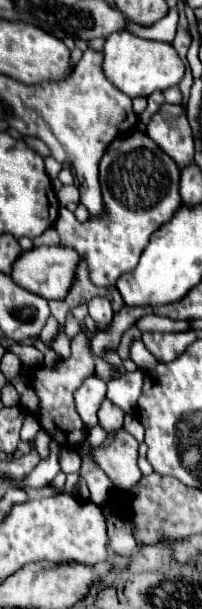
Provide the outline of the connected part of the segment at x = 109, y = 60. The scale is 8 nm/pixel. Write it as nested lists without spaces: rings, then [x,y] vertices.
[[[115,32],[105,40],[103,50],[103,74],[105,78],[119,88],[123,94],[135,98],[135,96],[149,96],[155,90],[167,90],[171,86],[177,86],[183,78],[185,66],[181,58],[177,56],[175,48],[167,42],[155,42],[145,40],[129,32]]]

